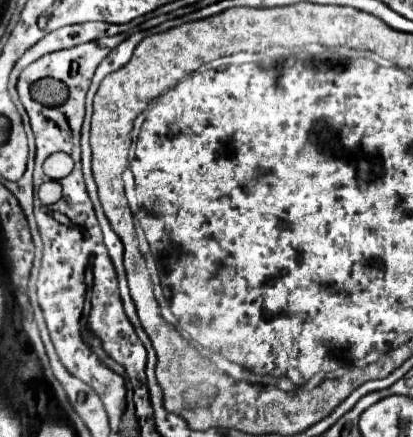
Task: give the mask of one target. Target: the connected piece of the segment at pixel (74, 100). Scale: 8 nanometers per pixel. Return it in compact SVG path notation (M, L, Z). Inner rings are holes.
M113 35L113 37L101 37L97 41L89 41L93 43L93 47L85 47L83 43L81 45L75 45L71 49L65 49L65 51L55 51L55 53L47 53L43 55L41 59L37 59L35 63L31 63L29 67L25 67L19 75L19 81L17 81L17 91L21 93L21 89L25 89L25 93L29 93L29 85L37 79L43 79L43 77L53 77L53 79L59 79L63 81L67 87L69 87L69 97L67 101L61 105L61 109L65 111L85 111L85 93L91 85L91 77L97 69L97 65L111 53L111 49L121 43L125 39L125 35Z

